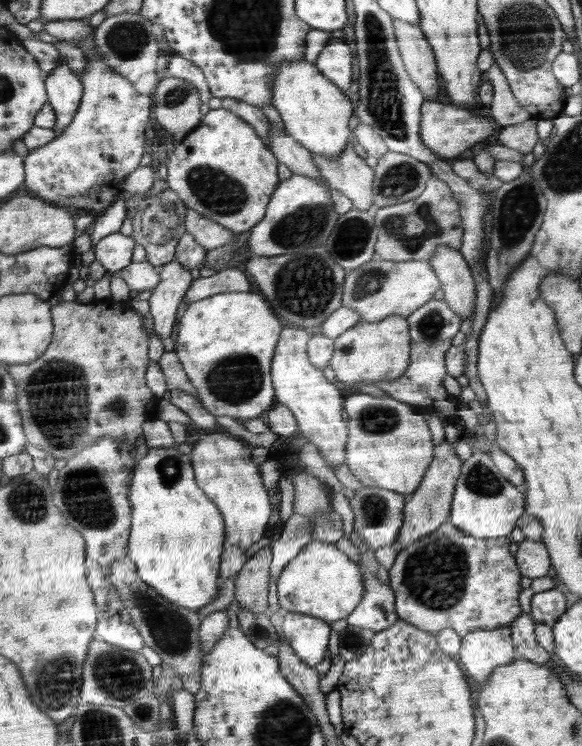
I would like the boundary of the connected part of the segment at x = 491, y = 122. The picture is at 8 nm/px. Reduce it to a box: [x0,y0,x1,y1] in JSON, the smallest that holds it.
[420,100,499,159]

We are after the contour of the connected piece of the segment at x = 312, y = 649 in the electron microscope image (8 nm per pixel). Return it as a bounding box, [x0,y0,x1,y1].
[280,612,330,668]

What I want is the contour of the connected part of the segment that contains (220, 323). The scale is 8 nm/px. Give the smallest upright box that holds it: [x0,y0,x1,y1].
[176,292,280,422]

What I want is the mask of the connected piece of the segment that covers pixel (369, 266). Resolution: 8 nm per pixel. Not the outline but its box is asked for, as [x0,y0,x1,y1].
[342,257,440,322]

